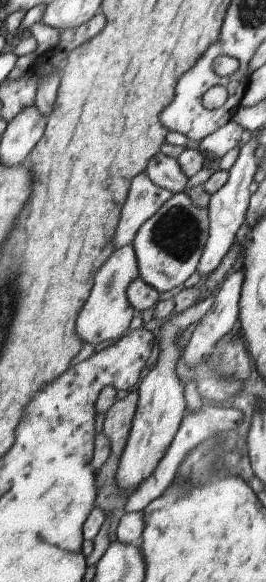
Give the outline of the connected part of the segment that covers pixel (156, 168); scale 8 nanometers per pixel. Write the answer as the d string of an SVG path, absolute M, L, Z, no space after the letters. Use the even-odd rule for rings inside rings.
M157 153L151 157L145 165L145 175L153 185L159 186L159 189L165 189L169 193L181 193L185 191L187 177L181 173L176 159Z

